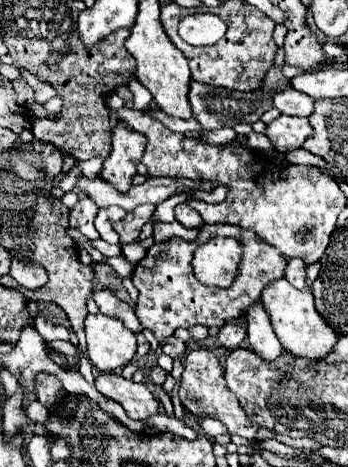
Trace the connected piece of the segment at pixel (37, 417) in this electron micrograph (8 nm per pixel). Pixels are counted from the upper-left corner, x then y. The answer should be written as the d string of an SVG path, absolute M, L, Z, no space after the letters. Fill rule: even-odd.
M38 400L31 402L29 405L26 404L24 406L25 413L30 419L32 419L36 423L42 423L43 425L46 424L49 411L48 409L39 403Z

